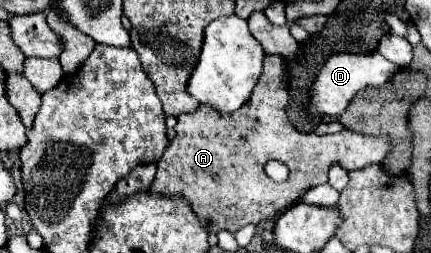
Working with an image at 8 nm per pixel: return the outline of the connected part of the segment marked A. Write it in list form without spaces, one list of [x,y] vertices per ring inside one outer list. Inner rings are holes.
[[[265,56],[259,84],[255,86],[251,100],[243,104],[239,112],[233,112],[231,116],[215,116],[211,108],[199,106],[191,114],[181,114],[175,126],[175,138],[171,140],[163,158],[157,162],[157,174],[151,184],[151,192],[185,196],[191,202],[191,208],[199,216],[205,230],[215,234],[219,230],[229,230],[231,234],[235,234],[247,224],[265,222],[277,210],[289,206],[293,200],[303,196],[309,188],[325,184],[329,168],[333,164],[339,164],[343,170],[357,170],[371,164],[379,164],[379,160],[387,156],[387,140],[375,140],[375,136],[359,136],[347,130],[327,136],[297,132],[287,118],[289,88],[287,84],[283,84],[283,72],[287,72],[283,56]],[[269,160],[281,160],[289,166],[289,178],[285,182],[273,182],[265,174],[265,164]]]

